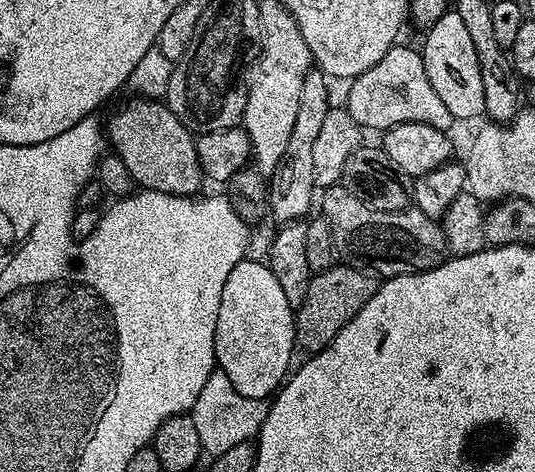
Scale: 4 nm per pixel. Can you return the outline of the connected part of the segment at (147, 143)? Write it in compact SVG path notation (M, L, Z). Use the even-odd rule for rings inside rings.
M139 95L131 98L112 118L106 121L106 137L114 148L115 156L126 163L126 171L130 171L133 182L141 190L153 189L159 193L176 193L180 197L196 195L201 192L200 184L205 184L204 172L200 170L198 163L198 151L196 150L196 137L174 115L174 111L160 99L149 99Z

